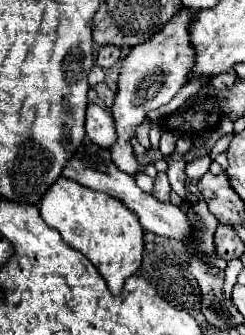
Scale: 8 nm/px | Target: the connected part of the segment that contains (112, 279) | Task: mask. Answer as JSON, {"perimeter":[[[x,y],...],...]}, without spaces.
{"perimeter":[[[61,176],[43,194],[39,210],[41,218],[51,228],[59,230],[59,234],[63,236],[63,240],[67,240],[67,244],[71,244],[71,248],[77,248],[91,260],[91,264],[95,264],[113,294],[119,294],[123,290],[123,282],[141,268],[145,246],[143,228],[139,224],[139,218],[113,196],[95,192]]]}

